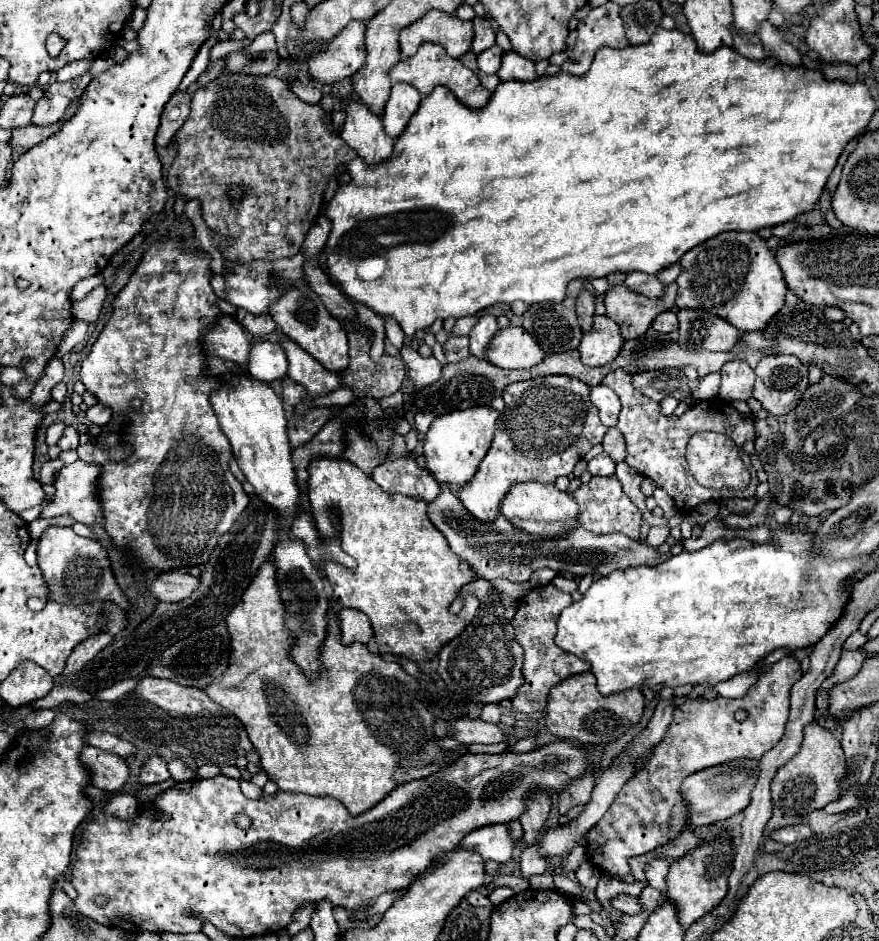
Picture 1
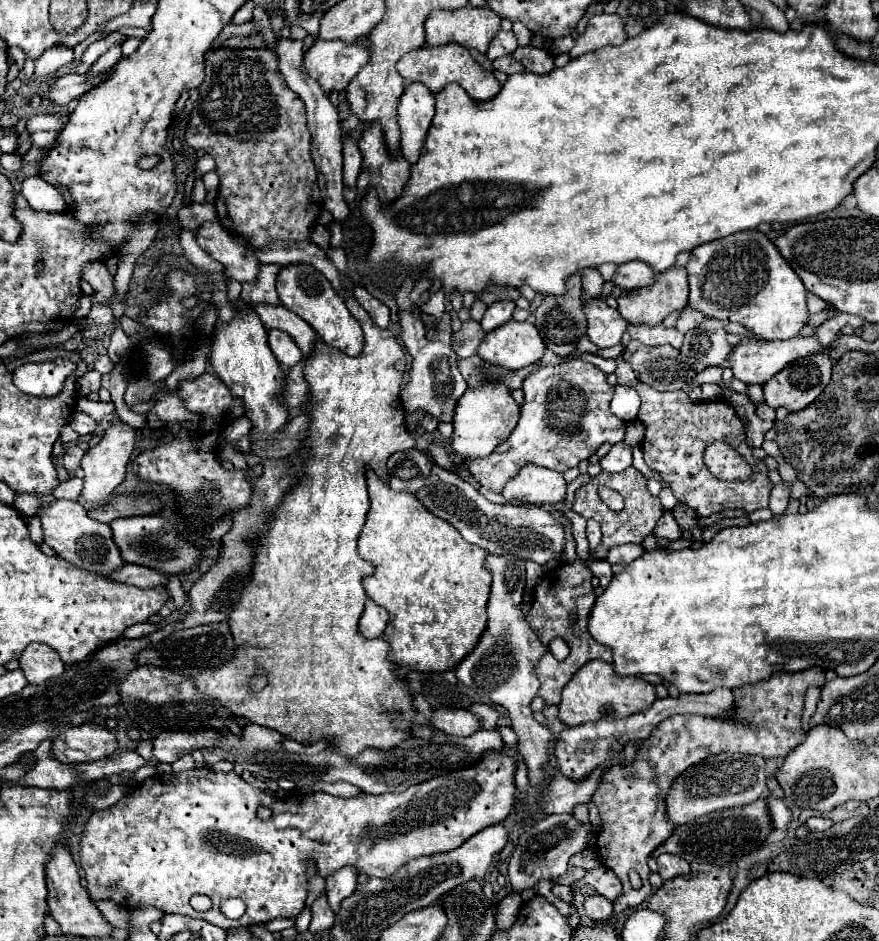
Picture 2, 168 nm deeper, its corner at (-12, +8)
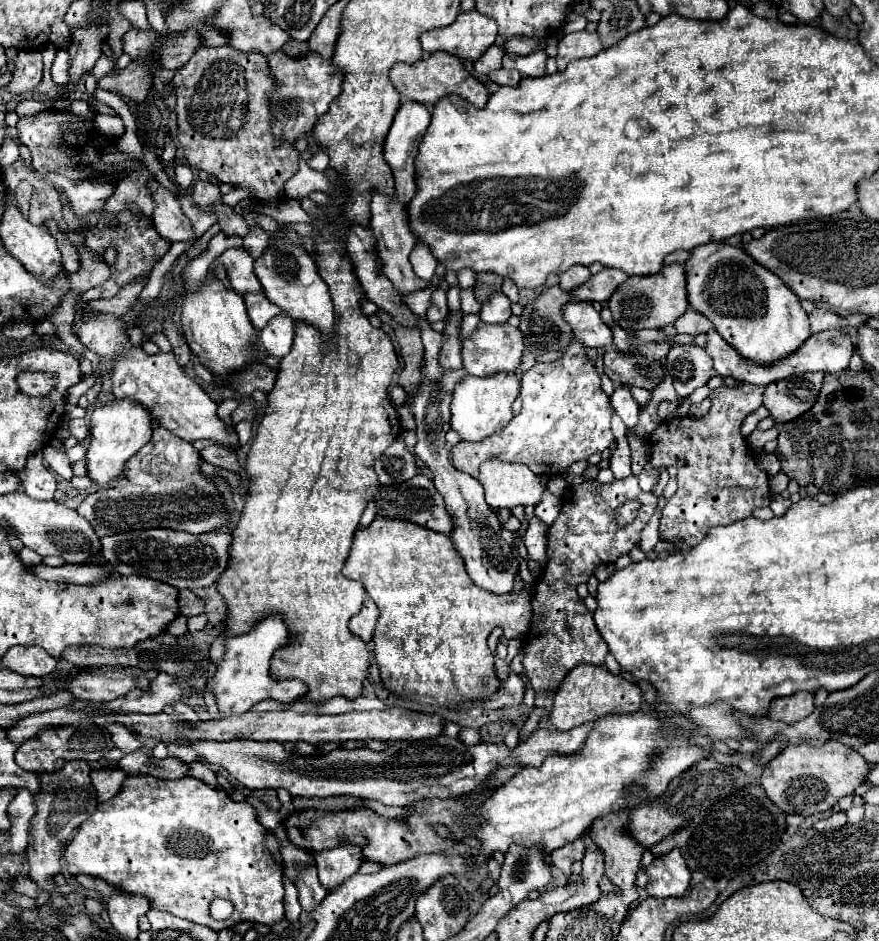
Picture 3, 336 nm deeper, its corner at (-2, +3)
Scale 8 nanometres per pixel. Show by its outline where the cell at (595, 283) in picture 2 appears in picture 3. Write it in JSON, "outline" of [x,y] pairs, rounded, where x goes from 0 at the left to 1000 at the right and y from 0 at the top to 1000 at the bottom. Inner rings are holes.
{"outline":[[[652,282],[643,290],[636,290],[636,296],[638,296],[636,305],[641,309],[650,309],[656,303],[661,303],[661,299],[668,299],[670,294],[672,294],[672,290],[670,290],[670,286],[666,282]]]}

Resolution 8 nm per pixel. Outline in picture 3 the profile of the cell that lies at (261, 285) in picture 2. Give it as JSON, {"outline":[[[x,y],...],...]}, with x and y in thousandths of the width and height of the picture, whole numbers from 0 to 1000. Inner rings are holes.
{"outline":[[[274,262],[270,265],[258,265],[251,273],[249,273],[249,279],[256,282],[258,286],[258,296],[263,301],[263,305],[272,311],[272,313],[279,313],[279,311],[295,311],[297,309],[297,301],[295,296],[290,294],[290,288],[288,288],[288,275],[283,273],[283,269]]]}

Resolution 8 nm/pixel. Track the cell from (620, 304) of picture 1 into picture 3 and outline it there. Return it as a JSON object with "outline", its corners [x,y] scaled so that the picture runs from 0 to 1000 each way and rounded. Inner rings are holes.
{"outline":[[[779,279],[754,282],[752,290],[745,292],[716,294],[695,313],[693,328],[697,333],[700,343],[709,350],[752,350],[757,345],[766,345],[784,328]]]}

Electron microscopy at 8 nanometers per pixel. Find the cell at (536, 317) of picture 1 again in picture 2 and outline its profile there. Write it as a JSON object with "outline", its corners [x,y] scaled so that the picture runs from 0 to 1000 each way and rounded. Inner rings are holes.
{"outline":[[[656,289],[645,298],[645,310],[641,315],[620,315],[615,325],[606,332],[606,342],[613,349],[615,359],[620,361],[622,370],[629,372],[636,378],[647,378],[656,363],[666,357],[668,353],[668,340],[663,332],[663,321],[661,321],[661,291]]]}

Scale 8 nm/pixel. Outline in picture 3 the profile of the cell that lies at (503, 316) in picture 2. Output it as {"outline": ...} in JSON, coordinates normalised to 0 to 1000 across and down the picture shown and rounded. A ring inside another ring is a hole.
{"outline":[[[565,309],[547,324],[547,341],[549,343],[577,343],[581,337],[581,320],[575,311]]]}

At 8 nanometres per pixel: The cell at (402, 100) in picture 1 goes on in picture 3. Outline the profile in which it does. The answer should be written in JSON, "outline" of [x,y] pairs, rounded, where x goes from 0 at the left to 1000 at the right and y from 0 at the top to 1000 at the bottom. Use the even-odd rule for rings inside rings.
{"outline":[[[461,107],[454,114],[454,118],[452,118],[452,124],[449,124],[445,137],[443,137],[443,143],[440,143],[440,150],[438,150],[438,156],[436,156],[438,171],[445,177],[447,188],[449,188],[449,207],[452,207],[452,214],[458,216],[458,218],[465,218],[468,211],[474,205],[472,167],[474,167],[477,152],[479,152],[486,135],[488,135],[488,131],[490,131],[490,120],[488,120],[488,116],[484,112],[474,112],[474,109]]]}

